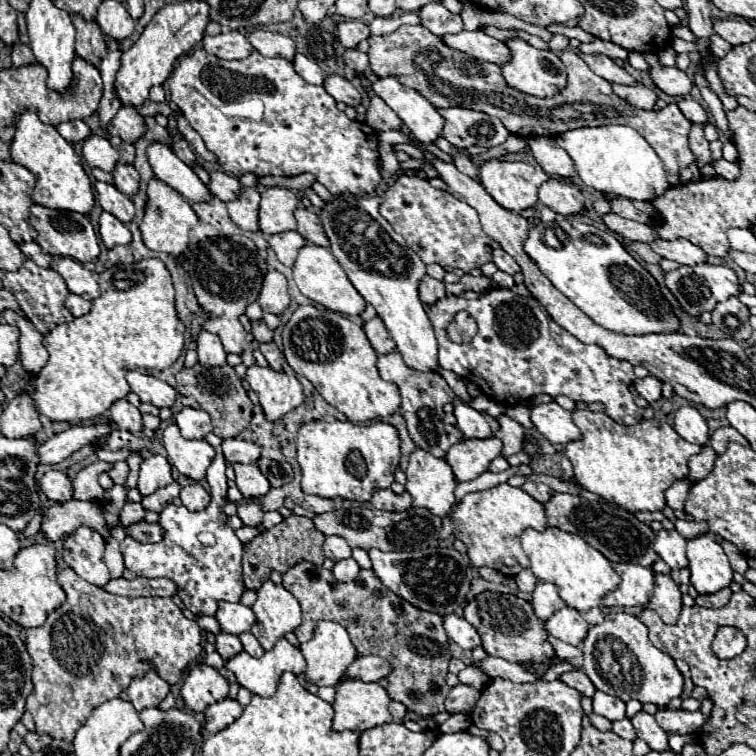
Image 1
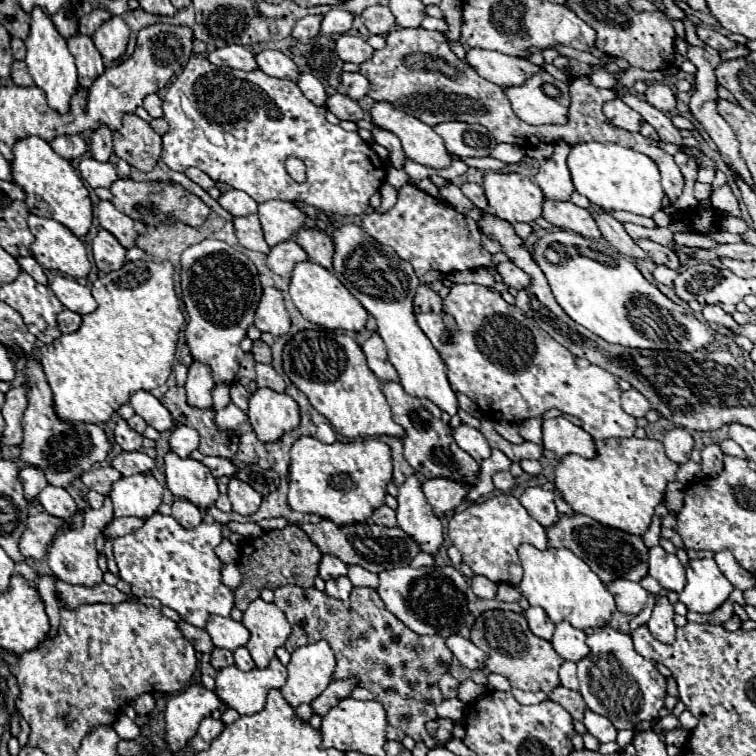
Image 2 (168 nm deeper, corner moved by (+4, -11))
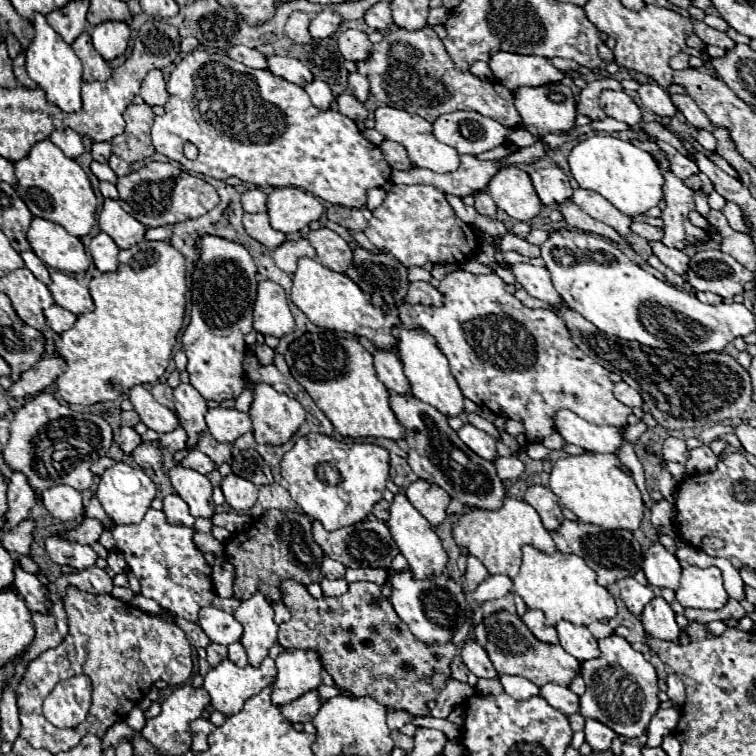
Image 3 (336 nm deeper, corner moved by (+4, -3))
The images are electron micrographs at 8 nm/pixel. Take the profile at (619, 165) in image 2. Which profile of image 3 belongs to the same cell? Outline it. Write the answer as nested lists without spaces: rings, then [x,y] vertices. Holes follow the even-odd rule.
[[[594,135],[574,145],[568,157],[572,177],[578,181],[582,189],[590,189],[600,193],[606,201],[610,201],[618,211],[626,215],[640,215],[648,209],[656,207],[662,195],[662,173],[658,163],[646,151],[634,147],[628,141],[620,141],[612,135]]]

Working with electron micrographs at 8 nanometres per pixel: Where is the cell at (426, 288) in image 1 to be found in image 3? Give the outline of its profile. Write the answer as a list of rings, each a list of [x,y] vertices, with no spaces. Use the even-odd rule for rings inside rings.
[[[414,281],[414,283],[410,283],[406,301],[412,303],[412,305],[416,305],[416,303],[420,303],[420,305],[436,305],[436,307],[444,305],[444,297],[440,295],[440,291],[434,289],[426,281]]]

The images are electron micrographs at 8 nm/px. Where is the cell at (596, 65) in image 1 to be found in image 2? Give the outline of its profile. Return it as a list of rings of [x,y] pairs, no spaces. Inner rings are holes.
[[[618,91],[618,97],[620,97],[628,107],[632,107],[634,111],[638,111],[638,113],[644,117],[644,121],[650,123],[650,125],[658,131],[662,143],[682,145],[682,151],[684,151],[684,143],[682,143],[682,135],[680,135],[680,131],[672,125],[672,121],[670,121],[662,111],[658,111],[656,107],[652,107],[650,103],[646,103],[644,99],[640,99],[640,97],[634,95],[634,93]]]

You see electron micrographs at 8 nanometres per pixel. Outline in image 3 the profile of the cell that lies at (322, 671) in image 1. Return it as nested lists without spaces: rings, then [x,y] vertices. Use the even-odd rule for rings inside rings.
[[[286,649],[276,659],[278,677],[272,685],[272,703],[292,703],[322,685],[322,659],[318,649]]]

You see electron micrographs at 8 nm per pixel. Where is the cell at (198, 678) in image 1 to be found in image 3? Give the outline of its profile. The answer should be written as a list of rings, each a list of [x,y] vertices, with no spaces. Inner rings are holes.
[[[190,683],[174,689],[166,701],[162,703],[162,711],[158,717],[146,721],[146,727],[140,731],[158,751],[160,755],[182,755],[184,751],[190,751],[190,723],[202,715],[202,711],[210,705],[210,695],[204,687],[194,687]]]

